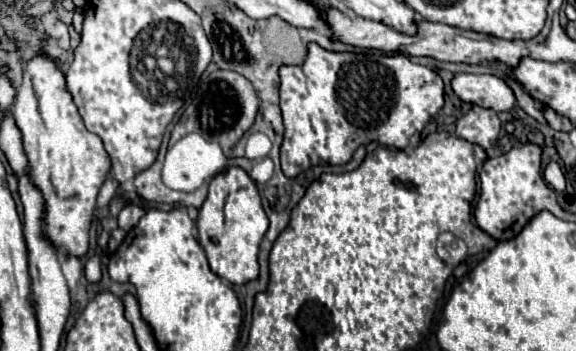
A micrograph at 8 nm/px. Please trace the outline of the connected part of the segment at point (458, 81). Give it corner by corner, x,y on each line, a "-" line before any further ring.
459,72
451,80
451,88
459,100
479,104
495,112
507,112
515,106
511,88
493,74
465,74

